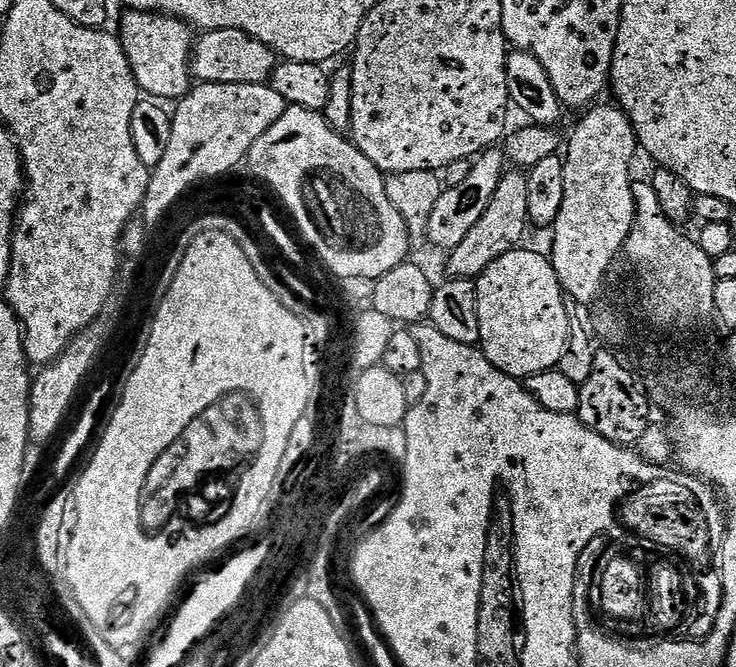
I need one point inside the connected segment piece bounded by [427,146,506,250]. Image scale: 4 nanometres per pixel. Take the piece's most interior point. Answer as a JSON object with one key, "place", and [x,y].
{"place":[458,209]}

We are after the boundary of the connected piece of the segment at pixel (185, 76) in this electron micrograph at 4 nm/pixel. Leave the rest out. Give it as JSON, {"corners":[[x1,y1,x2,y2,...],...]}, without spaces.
{"corners":[[155,12,123,13,118,35,126,58,134,70,141,93,160,102,179,101,190,91,190,65,194,47,194,32,177,16,166,16]]}

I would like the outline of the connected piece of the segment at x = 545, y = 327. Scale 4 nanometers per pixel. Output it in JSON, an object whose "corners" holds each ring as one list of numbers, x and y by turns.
{"corners":[[527,246,512,248,502,258,490,262,486,270,475,281,478,298,478,326,480,343,478,345,485,358,507,376,527,378,545,372,559,365,562,350,566,350,568,337,568,315,566,314,565,295,558,282,551,259,540,252,531,252]]}

